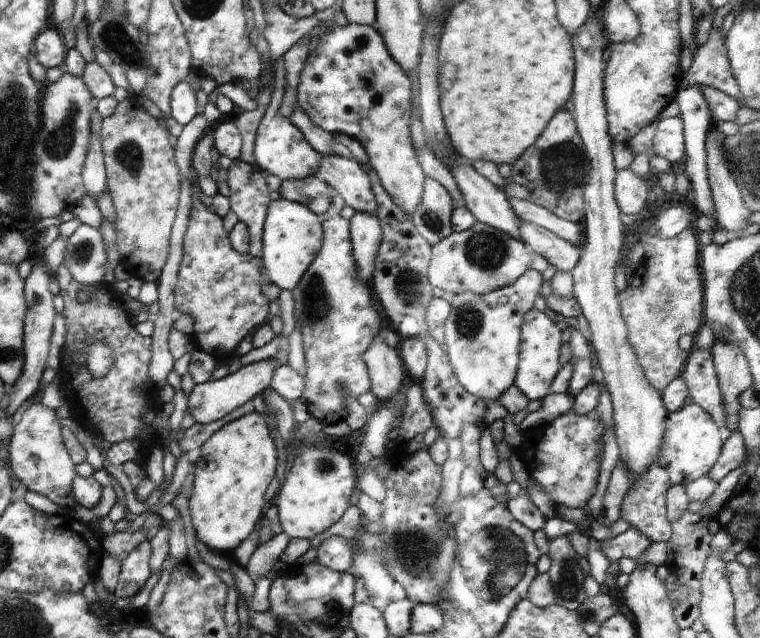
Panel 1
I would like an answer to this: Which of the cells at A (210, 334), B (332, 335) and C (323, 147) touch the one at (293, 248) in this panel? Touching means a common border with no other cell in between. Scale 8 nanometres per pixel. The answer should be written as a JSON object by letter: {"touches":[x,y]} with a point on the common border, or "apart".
{"A":{"touches":[264,269]},"B":{"touches":[303,273]},"C":"apart"}

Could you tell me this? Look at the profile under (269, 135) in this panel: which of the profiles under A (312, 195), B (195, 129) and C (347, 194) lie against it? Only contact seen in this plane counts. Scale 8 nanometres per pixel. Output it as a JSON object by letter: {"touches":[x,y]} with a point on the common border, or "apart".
{"A":{"touches":[298,178]},"B":"apart","C":{"touches":[319,165]}}

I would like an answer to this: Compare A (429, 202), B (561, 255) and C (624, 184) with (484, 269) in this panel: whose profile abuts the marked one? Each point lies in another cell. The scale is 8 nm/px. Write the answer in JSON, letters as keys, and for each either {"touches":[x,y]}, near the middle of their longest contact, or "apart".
{"A":{"touches":[442,239]},"B":{"touches":[526,246]},"C":"apart"}

